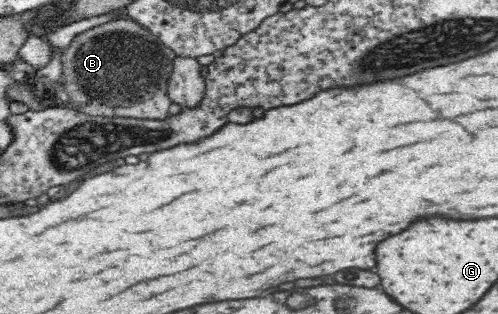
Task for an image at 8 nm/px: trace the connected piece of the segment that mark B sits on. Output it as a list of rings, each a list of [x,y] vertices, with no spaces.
[[[113,19],[93,26],[73,38],[60,58],[61,84],[74,106],[91,111],[93,115],[162,119],[168,115],[167,110],[172,104],[166,90],[175,55],[177,54],[133,19]]]

